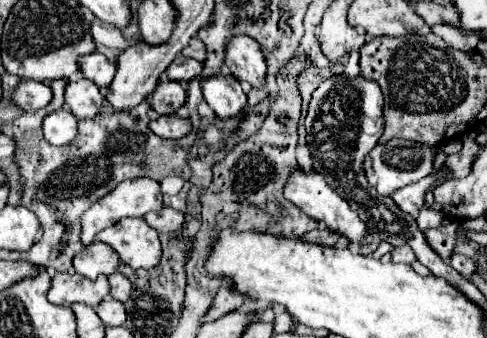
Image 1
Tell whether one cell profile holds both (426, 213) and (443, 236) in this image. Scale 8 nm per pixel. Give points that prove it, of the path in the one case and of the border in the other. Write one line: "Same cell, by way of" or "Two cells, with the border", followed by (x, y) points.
Two cells, with the border (424, 233), (427, 230), (437, 229), (438, 227), (440, 227), (443, 224), (444, 216)

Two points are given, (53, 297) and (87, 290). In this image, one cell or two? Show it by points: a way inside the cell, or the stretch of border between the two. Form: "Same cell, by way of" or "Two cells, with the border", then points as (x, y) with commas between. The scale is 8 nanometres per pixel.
Same cell, by way of (70, 292)

